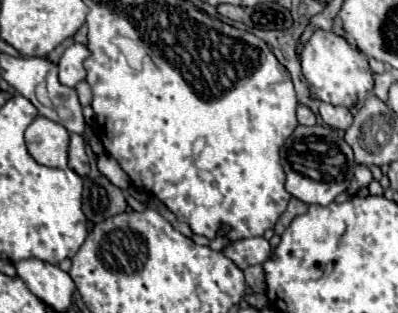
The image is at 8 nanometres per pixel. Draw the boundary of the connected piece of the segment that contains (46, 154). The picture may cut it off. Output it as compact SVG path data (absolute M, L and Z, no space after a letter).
M37 117L25 131L27 149L33 159L45 167L67 169L67 149L69 149L69 131L47 119Z

